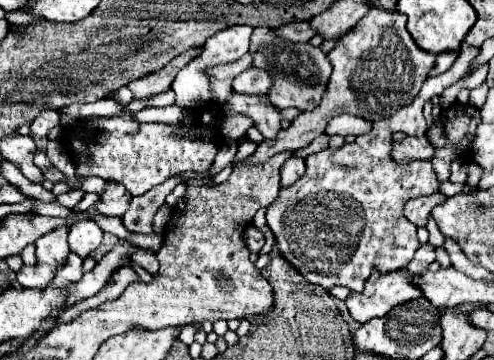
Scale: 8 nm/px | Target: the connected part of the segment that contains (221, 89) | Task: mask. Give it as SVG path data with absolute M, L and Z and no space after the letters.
M247 54L243 58L239 58L237 62L229 62L229 64L219 64L215 68L209 68L209 80L211 80L211 96L215 102L223 104L225 98L231 94L231 82L237 74L245 72L247 68L251 68L251 60L253 56Z

